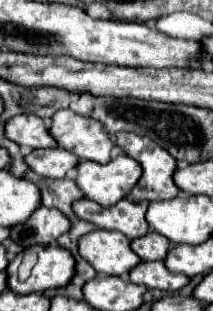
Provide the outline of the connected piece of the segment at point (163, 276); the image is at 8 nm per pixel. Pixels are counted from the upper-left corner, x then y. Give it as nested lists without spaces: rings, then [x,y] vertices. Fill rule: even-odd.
[[[141,261],[137,269],[129,271],[129,279],[137,285],[145,285],[147,289],[161,289],[161,291],[179,291],[183,285],[189,283],[187,275],[169,273],[163,261],[153,261],[153,263]]]

